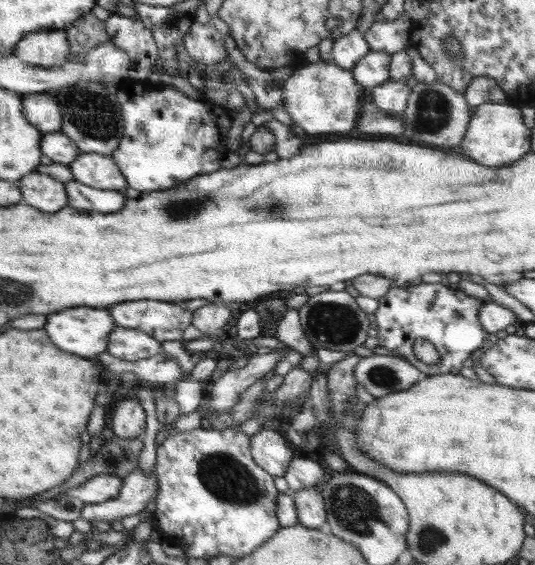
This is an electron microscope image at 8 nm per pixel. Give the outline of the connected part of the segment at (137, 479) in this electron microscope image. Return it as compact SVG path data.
M138 468L123 479L118 495L102 503L85 504L81 511L82 519L87 522L116 522L128 515L136 515L144 510L146 504L155 503L159 492L155 470L150 474Z

